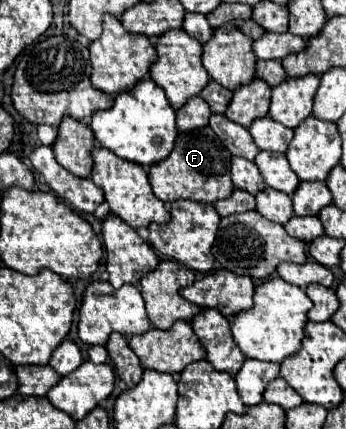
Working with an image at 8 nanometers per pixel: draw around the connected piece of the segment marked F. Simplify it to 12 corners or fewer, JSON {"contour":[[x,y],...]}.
{"contour":[[209,127],[179,133],[151,167],[153,193],[215,203],[235,191],[231,153]]}

